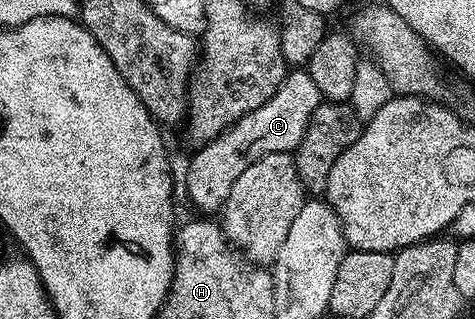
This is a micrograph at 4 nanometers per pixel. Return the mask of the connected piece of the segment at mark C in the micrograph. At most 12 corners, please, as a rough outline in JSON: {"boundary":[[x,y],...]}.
{"boundary":[[288,71],[191,156],[188,201],[218,213],[265,154],[294,153],[320,103]]}

